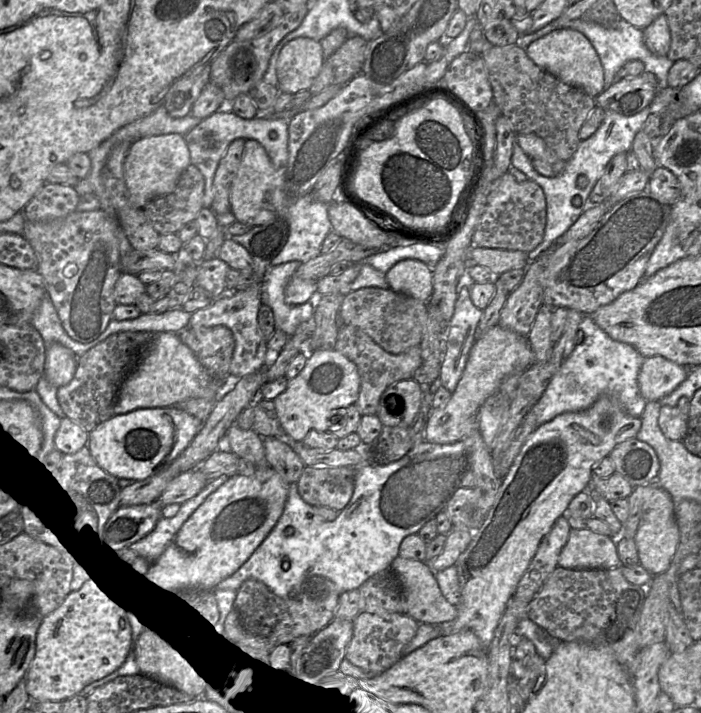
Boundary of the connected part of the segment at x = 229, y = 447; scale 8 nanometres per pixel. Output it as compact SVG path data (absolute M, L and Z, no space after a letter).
M234 423L221 438L217 450L234 453L239 458L251 461L256 467L267 467L263 441L264 438L254 430L241 429Z

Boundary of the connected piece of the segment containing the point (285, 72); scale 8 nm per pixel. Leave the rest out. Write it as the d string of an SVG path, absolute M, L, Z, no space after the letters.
M297 37L280 51L276 72L279 91L295 94L309 90L324 63L320 41Z

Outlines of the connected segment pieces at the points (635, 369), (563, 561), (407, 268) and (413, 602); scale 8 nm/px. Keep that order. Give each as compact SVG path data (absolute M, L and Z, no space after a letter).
M591 316L583 317L579 330L584 333L584 340L574 347L532 407L537 426L562 413L585 410L604 394L613 396L629 415L640 417L647 403L638 383L645 358L633 346L612 339Z
M571 529L558 558L557 566L565 569L612 569L620 567L616 540L588 529Z
M416 259L397 262L386 273L388 288L391 290L428 302L433 294L433 268Z
M398 556L392 562L389 572L393 575L404 602L403 614L413 618L418 624L438 626L457 617L456 607L448 603L443 597L435 579L435 572L432 571L427 563Z

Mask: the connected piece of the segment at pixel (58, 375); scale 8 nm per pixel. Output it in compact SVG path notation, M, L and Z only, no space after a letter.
M60 343L46 348L44 376L56 388L67 385L74 377L78 365L75 354Z

